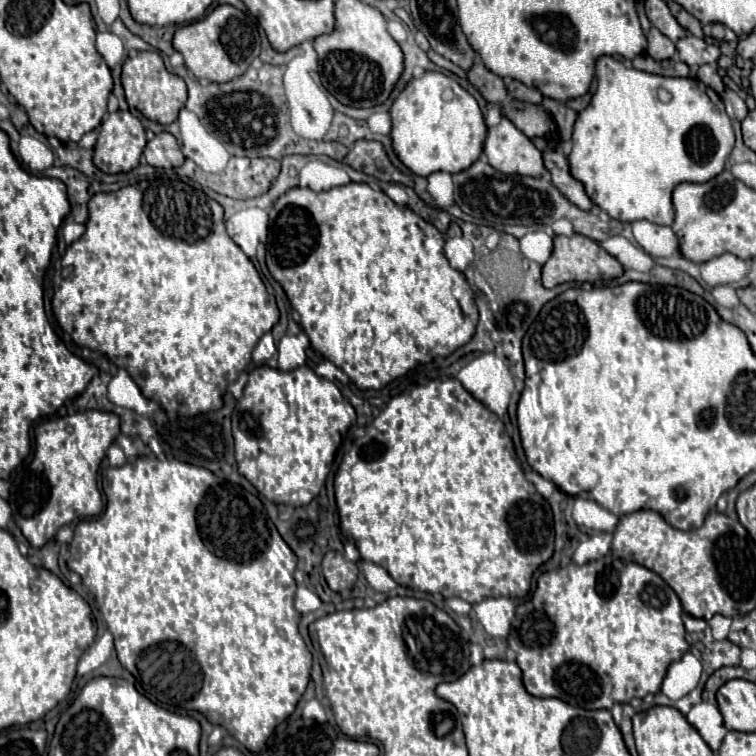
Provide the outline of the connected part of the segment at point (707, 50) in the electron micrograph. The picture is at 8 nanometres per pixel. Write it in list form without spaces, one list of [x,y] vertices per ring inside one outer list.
[[[692,34],[684,36],[682,40],[676,42],[676,50],[682,62],[688,66],[702,66],[702,64],[716,64],[720,58],[720,48],[714,44],[706,44],[706,40],[696,38]]]

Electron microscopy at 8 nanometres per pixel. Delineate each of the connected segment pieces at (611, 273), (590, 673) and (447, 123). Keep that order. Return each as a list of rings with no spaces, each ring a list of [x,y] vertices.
[[[574,234],[570,238],[556,236],[554,238],[554,250],[548,262],[542,266],[542,286],[554,288],[562,282],[596,282],[596,280],[610,280],[622,274],[622,264],[610,256],[606,250],[602,250],[592,238],[586,238],[582,234]]]
[[[610,554],[582,566],[570,562],[568,566],[542,572],[534,594],[516,608],[506,642],[516,652],[524,688],[532,696],[554,696],[586,710],[610,710],[614,702],[626,704],[632,698],[656,694],[668,664],[682,658],[688,650],[676,592],[656,572]]]
[[[426,72],[422,78],[410,80],[404,92],[394,100],[392,110],[392,144],[398,158],[418,176],[434,172],[458,174],[468,170],[482,154],[488,134],[478,102],[456,80],[442,72]]]

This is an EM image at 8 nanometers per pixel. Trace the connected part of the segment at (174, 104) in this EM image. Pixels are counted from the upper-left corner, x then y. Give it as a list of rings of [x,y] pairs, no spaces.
[[[138,52],[136,56],[130,56],[122,66],[122,86],[126,90],[128,104],[134,106],[146,118],[160,122],[160,124],[172,124],[178,118],[180,108],[186,102],[184,80],[176,74],[170,74],[164,68],[160,54],[156,52]]]

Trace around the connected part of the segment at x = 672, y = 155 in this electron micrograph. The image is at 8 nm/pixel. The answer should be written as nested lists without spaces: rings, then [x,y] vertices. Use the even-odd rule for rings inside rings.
[[[612,56],[598,58],[596,80],[598,88],[574,124],[572,152],[568,156],[572,176],[584,184],[586,194],[594,200],[594,204],[608,212],[612,218],[622,222],[648,220],[654,224],[670,226],[674,220],[672,190],[682,182],[708,182],[710,178],[718,176],[734,148],[734,130],[720,96],[716,94],[714,106],[710,88],[696,78],[664,78],[640,72],[626,68]],[[658,86],[664,86],[672,94],[670,102],[658,100]]]

